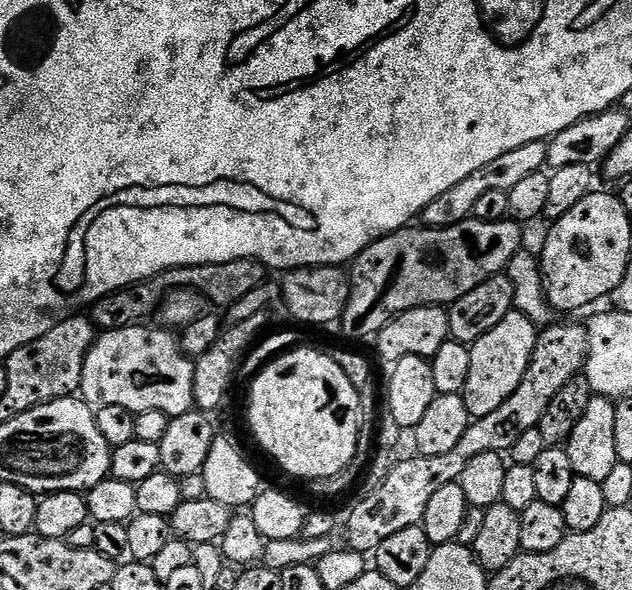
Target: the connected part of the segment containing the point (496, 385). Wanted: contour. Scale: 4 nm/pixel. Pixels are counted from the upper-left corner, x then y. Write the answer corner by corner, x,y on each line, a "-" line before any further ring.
513,309
502,317
502,321
498,321
498,325
494,325
494,329
490,329
490,333
478,337
478,341
471,344
470,374
466,376
462,394
472,419
481,419
494,413
494,409
500,408
506,397
510,397
510,393
522,385
522,377
526,377
526,369
534,353
537,334
537,324
521,311

